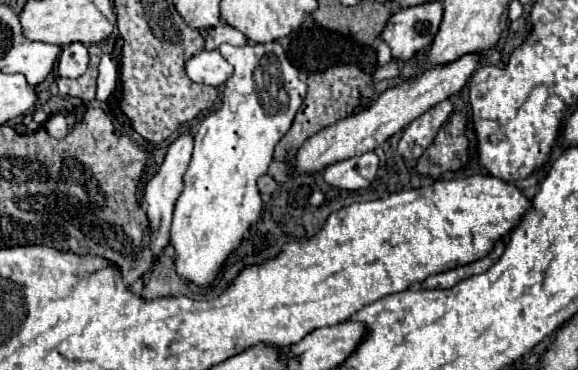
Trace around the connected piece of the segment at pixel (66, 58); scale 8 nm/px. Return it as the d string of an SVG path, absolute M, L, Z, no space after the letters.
M71 43L71 45L63 47L63 51L61 51L57 73L59 73L59 77L75 79L87 71L87 65L89 65L87 47L83 43Z

